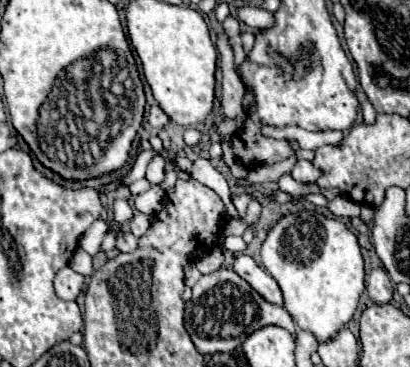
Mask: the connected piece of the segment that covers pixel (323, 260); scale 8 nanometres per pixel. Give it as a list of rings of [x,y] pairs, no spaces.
[[[315,209],[287,213],[267,233],[261,261],[281,287],[285,311],[319,341],[331,339],[353,317],[365,289],[365,269],[357,237],[343,221],[329,219]]]

